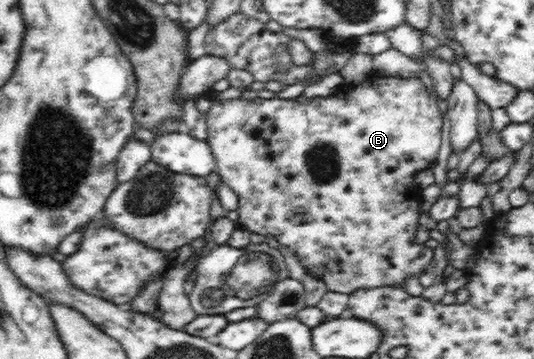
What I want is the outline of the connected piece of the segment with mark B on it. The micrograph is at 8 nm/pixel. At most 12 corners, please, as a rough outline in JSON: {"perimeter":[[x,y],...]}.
{"perimeter":[[418,77],[219,103],[237,224],[327,291],[407,286],[442,112]]}

